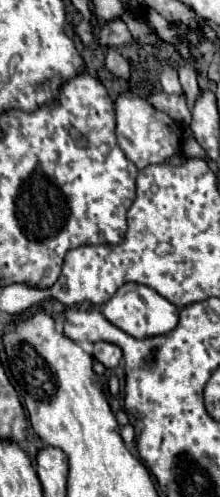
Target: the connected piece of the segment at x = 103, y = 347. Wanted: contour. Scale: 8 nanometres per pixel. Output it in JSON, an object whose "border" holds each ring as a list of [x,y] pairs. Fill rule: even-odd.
{"border":[[[99,341],[99,343],[93,345],[93,359],[99,361],[99,363],[103,363],[107,369],[117,367],[119,361],[121,361],[121,357],[123,357],[121,349],[117,345],[113,345],[113,343]]]}

